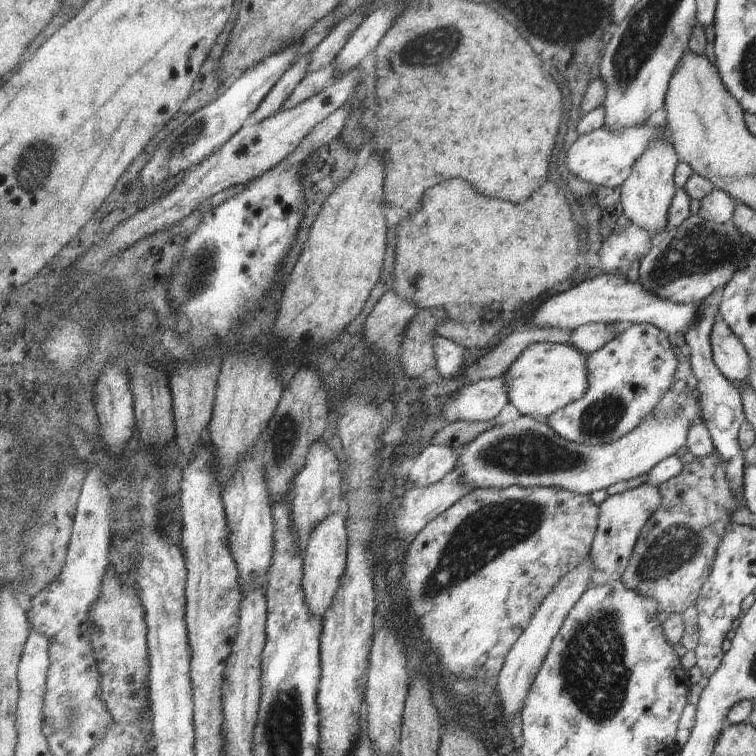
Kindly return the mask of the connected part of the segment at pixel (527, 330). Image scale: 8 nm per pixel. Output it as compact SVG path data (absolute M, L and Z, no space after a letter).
M525 326L523 330L515 330L504 336L502 341L488 353L471 363L465 371L465 384L473 384L481 379L498 379L504 376L518 356L530 345L535 343L570 342L573 331L563 329L542 329Z

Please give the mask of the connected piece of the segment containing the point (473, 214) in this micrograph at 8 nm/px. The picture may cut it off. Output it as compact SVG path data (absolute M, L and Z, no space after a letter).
M451 178L449 182L443 182L435 188L429 190L429 196L425 194L423 198L423 206L419 212L407 216L398 230L398 242L395 248L397 260L395 265L395 274L397 280L393 290L404 299L414 302L420 309L445 309L447 316L445 320L437 325L436 335L454 340L464 348L485 348L489 346L489 342L501 334L501 330L505 328L505 324L509 324L511 320L515 320L515 316L523 310L525 304L533 304L537 302L545 290L557 286L559 282L569 281L569 276L575 272L575 268L579 268L577 259L579 260L579 244L577 241L577 226L573 222L573 212L567 204L567 198L559 192L559 188L553 182L545 182L537 194L533 194L527 202L523 204L511 204L511 202L503 202L503 200L493 200L485 194L479 194L469 182L465 182L463 178Z

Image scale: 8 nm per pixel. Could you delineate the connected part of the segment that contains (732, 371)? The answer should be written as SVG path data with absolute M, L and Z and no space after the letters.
M717 318L711 325L708 337L712 361L717 370L731 382L746 381L747 353L731 329Z

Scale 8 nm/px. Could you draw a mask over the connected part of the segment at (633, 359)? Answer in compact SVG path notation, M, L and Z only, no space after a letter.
M624 323L623 330L601 350L588 356L588 392L583 398L560 408L547 418L547 423L563 438L582 445L608 445L631 433L640 422L650 418L653 410L665 398L669 384L673 382L677 362L671 354L671 346L656 326L649 323Z

